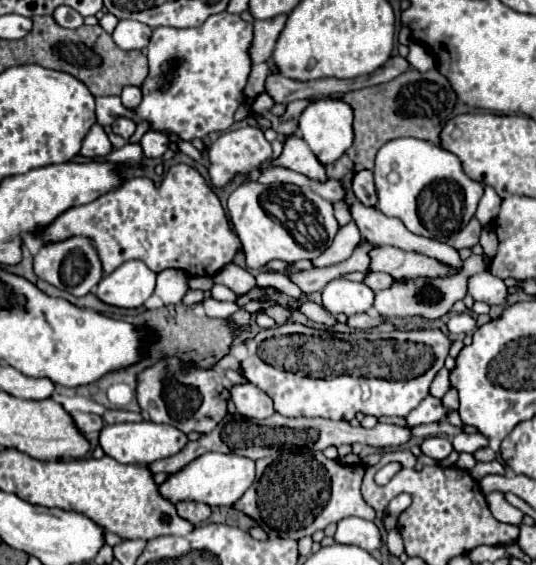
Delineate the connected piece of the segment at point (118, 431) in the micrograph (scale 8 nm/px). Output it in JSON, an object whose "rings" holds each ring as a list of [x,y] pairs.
{"rings":[[[139,422],[139,424],[113,424],[105,426],[99,436],[99,444],[107,456],[115,458],[121,464],[151,464],[161,458],[169,458],[183,450],[189,442],[187,434],[179,432],[175,426],[169,424],[155,424],[155,422]]]}

